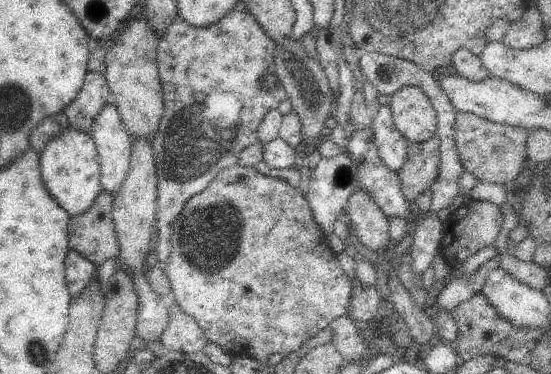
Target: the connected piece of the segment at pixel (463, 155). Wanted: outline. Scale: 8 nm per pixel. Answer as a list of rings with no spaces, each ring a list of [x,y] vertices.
[[[458,111],[455,116],[455,143],[465,170],[479,182],[505,184],[515,180],[522,172],[527,156],[526,141],[532,132],[526,127],[515,127],[508,123],[497,123],[477,114]]]

